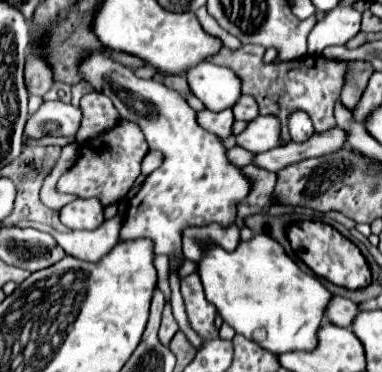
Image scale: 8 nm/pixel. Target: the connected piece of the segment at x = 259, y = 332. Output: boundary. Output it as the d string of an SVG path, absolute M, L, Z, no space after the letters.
M263 234L253 236L249 242L241 242L235 252L225 252L219 246L213 246L209 252L205 252L203 260L199 260L197 272L201 276L207 300L215 304L217 312L237 334L243 334L247 340L253 340L275 356L291 350L311 352L317 348L317 332L323 324L325 308L329 306L329 300L333 300L333 294L315 276L305 274L273 238Z

